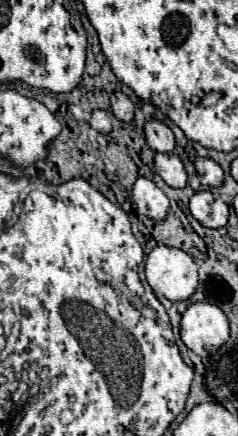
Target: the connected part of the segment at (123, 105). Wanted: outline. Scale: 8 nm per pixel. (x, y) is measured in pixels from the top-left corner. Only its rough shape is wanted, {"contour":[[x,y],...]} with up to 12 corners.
{"contour":[[123,91],[111,95],[113,115],[121,121],[133,119],[133,103]]}

